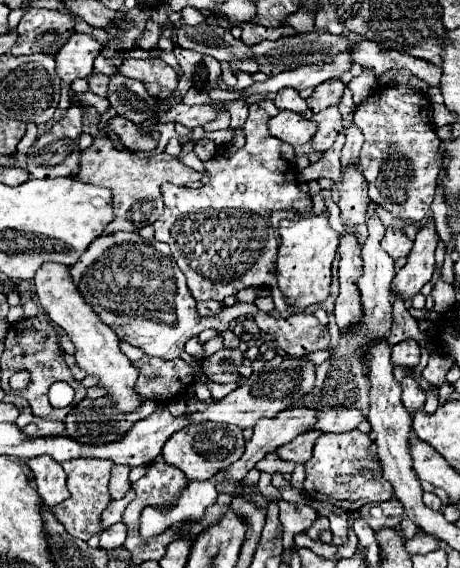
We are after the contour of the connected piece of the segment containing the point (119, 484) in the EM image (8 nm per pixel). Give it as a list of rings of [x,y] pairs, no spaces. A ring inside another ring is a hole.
[[[116,465],[112,469],[112,479],[110,479],[110,487],[108,487],[112,499],[122,499],[126,495],[126,491],[130,489],[128,473],[130,473],[128,465]]]

